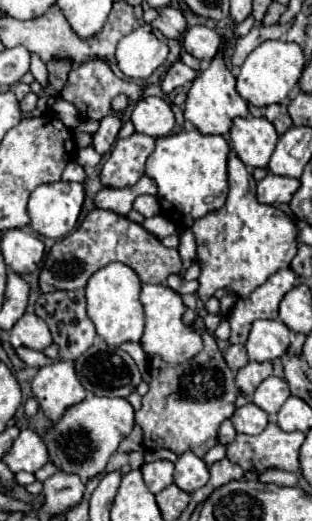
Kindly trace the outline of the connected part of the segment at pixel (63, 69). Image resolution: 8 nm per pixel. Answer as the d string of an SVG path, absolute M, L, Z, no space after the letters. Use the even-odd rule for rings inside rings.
M51 59L45 65L47 65L47 75L49 75L49 85L43 87L43 93L39 95L39 101L37 101L37 107L35 107L33 115L43 115L49 109L47 99L61 93L61 89L67 85L71 69L73 69L71 59Z

